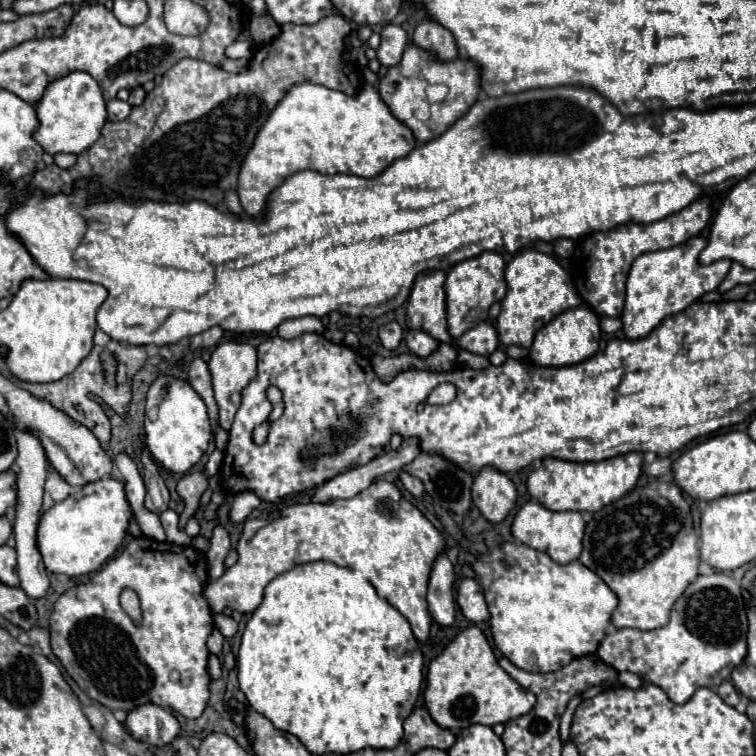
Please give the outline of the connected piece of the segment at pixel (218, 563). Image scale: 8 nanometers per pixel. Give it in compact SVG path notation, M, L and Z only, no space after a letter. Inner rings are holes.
M217 524L215 530L213 530L213 536L211 536L211 546L207 550L207 564L209 564L209 578L215 580L219 578L225 568L223 568L223 558L227 556L231 548L231 542L229 542L229 534L225 530L225 526Z

